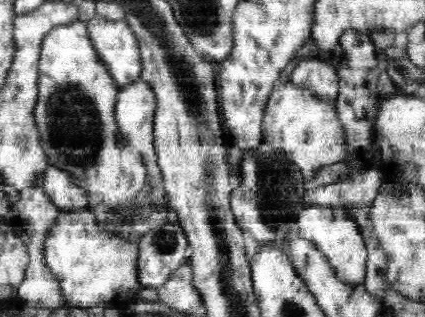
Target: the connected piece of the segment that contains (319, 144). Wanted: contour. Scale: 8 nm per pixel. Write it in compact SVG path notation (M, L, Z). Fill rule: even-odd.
M292 83L283 85L283 89L269 92L262 107L262 138L263 143L271 146L275 152L281 152L285 161L296 165L301 175L312 176L320 167L337 163L345 157L345 144L335 115L334 103L325 103L314 99L309 91L295 88Z

